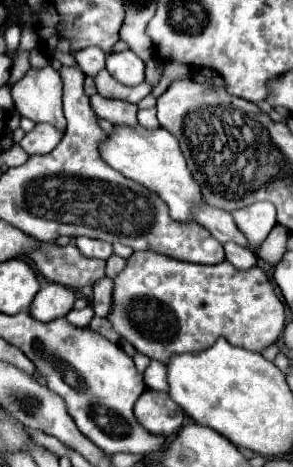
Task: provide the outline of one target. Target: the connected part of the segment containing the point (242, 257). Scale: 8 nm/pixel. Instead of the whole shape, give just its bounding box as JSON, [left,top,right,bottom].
[224,243,256,271]

